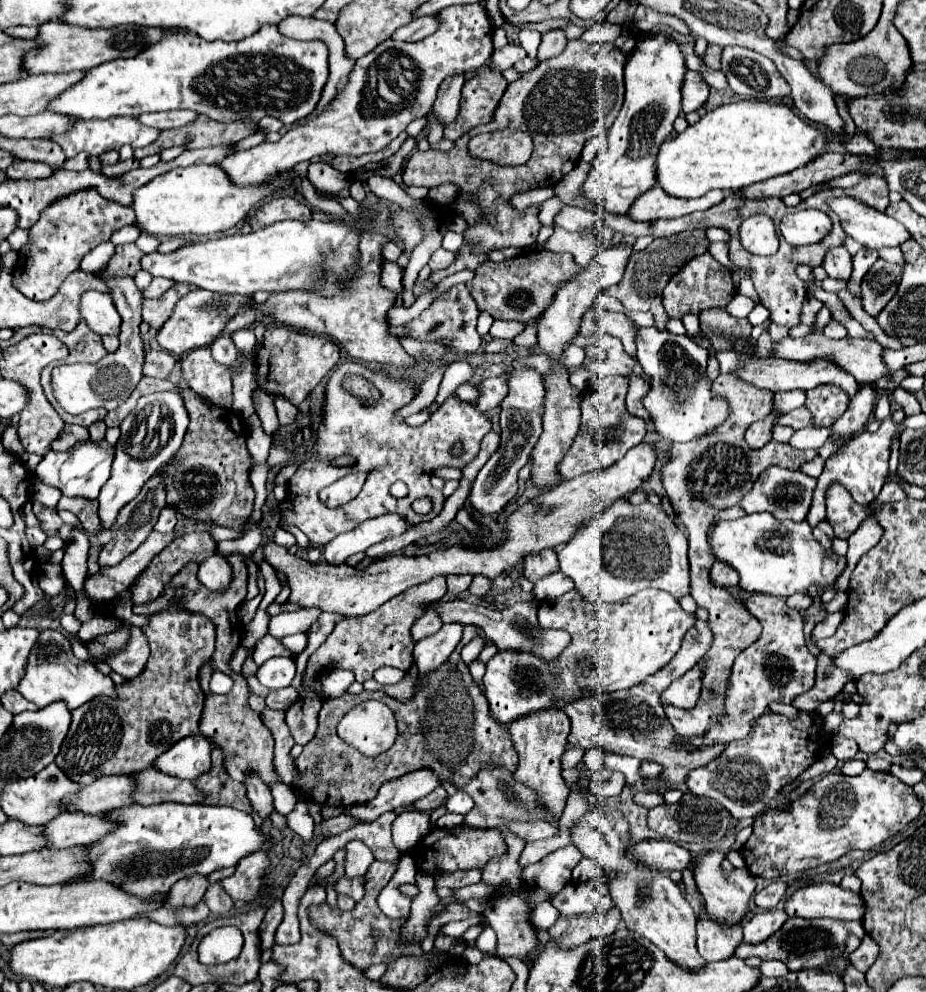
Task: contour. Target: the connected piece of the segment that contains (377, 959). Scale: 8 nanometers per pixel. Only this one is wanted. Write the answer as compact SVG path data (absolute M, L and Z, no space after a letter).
M375 860L365 874L365 898L351 912L331 910L327 904L311 906L311 910L309 910L313 924L319 930L325 930L337 938L341 956L357 970L367 970L371 964L391 962L397 956L417 956L417 958L425 956L425 952L417 944L397 946L399 944L399 928L403 926L403 922L393 922L391 918L385 918L385 914L381 914L381 910L377 910L377 894L389 882L389 878L395 874L395 870L397 870L397 862L387 864L387 862Z

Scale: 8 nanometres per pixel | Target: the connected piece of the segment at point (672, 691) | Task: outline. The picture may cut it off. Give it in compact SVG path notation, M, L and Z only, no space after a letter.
M699 662L689 672L685 672L681 678L677 678L665 690L665 694L661 694L663 704L673 704L677 708L693 708L699 700L703 672L705 672L705 666L703 666L703 662Z

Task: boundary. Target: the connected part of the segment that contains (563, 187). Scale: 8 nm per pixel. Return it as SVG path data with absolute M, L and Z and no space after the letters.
M579 160L577 166L575 166L565 178L561 178L561 180L555 184L555 196L557 196L561 202L569 204L569 206L579 206L579 208L597 212L599 206L593 204L591 200L583 198L583 194L581 194L581 186L583 186L583 182L587 180L589 170L591 170L591 164L585 162L585 160Z

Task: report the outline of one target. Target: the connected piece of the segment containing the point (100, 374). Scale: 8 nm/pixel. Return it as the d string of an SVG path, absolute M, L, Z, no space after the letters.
M111 278L107 280L107 286L113 290L113 302L117 312L121 314L121 346L117 352L107 354L97 364L67 364L67 366L55 366L53 368L53 392L59 400L61 408L69 414L83 414L91 408L105 408L107 412L117 410L135 390L139 380L143 378L143 364L145 364L145 352L143 342L139 336L139 324L141 324L141 292L135 286L133 278Z

